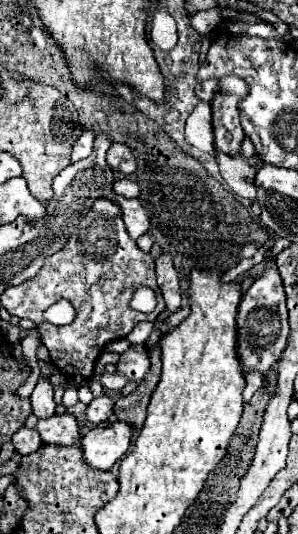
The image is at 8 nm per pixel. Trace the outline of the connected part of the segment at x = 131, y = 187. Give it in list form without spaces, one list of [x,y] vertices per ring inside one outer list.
[[[120,179],[120,181],[114,181],[114,193],[116,195],[124,195],[124,197],[138,197],[140,195],[140,187],[138,183],[134,181],[128,181],[128,179]]]

